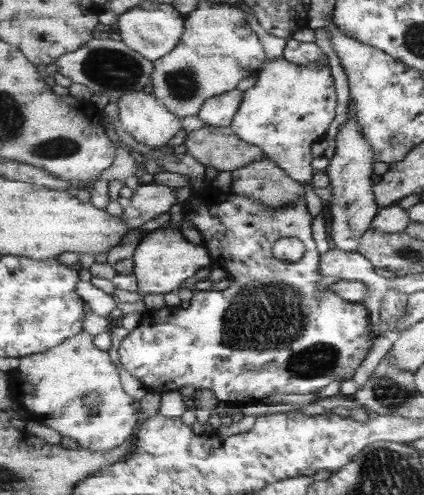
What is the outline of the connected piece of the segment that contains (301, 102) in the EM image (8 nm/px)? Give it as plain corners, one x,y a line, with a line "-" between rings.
281,56
270,63
264,63
255,74
256,83
244,92
244,99
239,107
238,113
234,116
234,122
230,127
243,140
249,144
261,147
267,157
275,161
281,168
284,168
297,182
310,185
313,192
323,201
324,204
332,199
332,187
321,188
313,184
314,172
316,171
311,162
311,146
323,139
329,129
336,123
338,107
338,94
336,80
331,72
330,65
325,63
311,63
307,66
289,62

